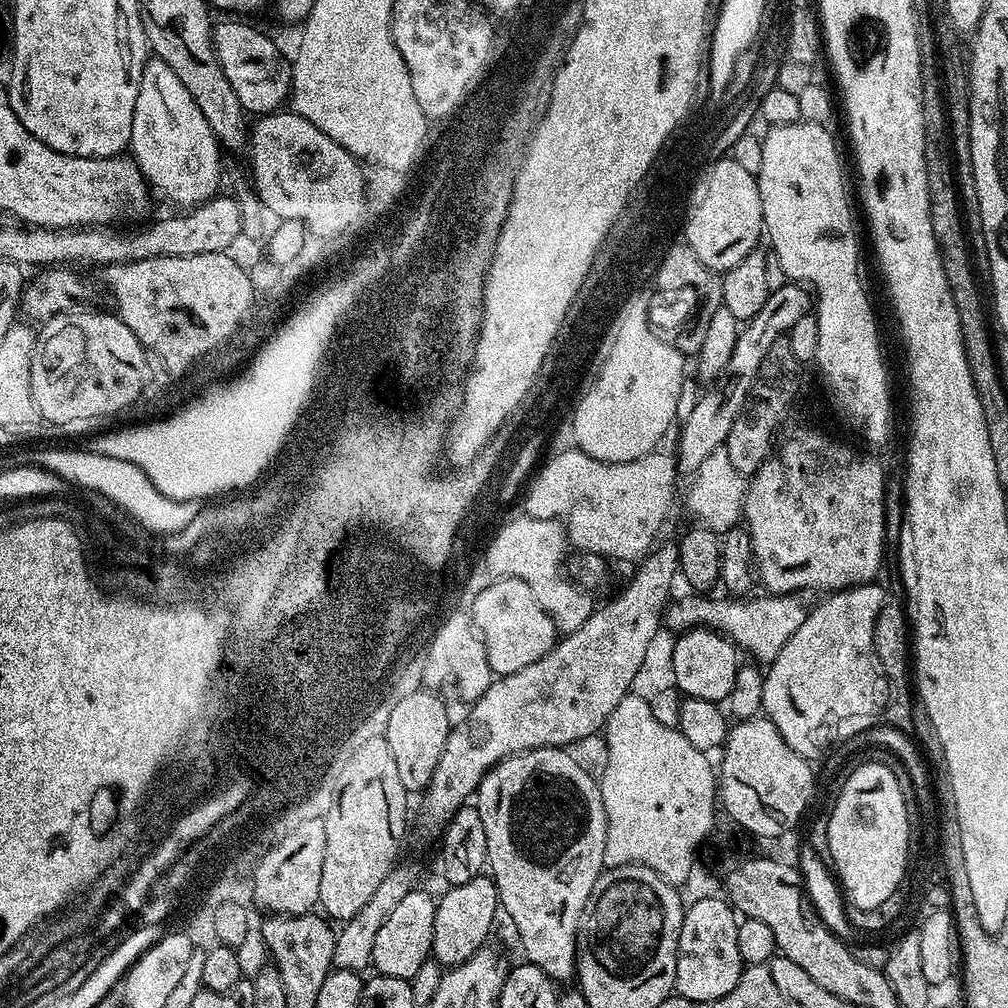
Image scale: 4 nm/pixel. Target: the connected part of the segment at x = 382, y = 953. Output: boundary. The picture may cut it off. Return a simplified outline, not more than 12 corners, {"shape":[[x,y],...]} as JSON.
{"shape":[[413,890],[374,938],[371,967],[411,981],[432,955],[436,900]]}

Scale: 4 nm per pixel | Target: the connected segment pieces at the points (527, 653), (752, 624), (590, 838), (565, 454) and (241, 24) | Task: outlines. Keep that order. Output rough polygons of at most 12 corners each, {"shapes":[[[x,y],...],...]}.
{"shapes":[[[496,578],[470,619],[497,677],[538,662],[557,621],[518,578]],[[799,595],[689,596],[665,623],[707,627],[767,666],[810,608]],[[564,748],[474,793],[527,963],[577,975],[604,871],[600,785]],[[565,447],[535,469],[530,518],[577,516],[584,552],[639,562],[676,494],[655,450],[608,464]],[[224,18],[212,45],[245,113],[289,103],[292,65],[244,18]]]}

